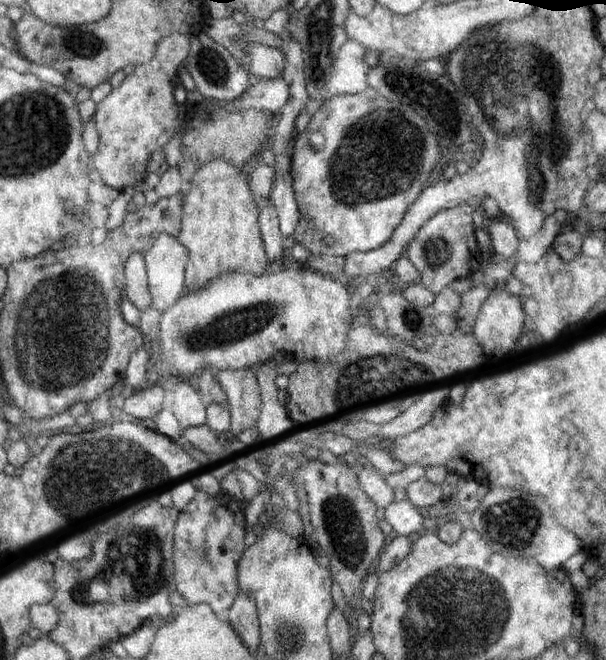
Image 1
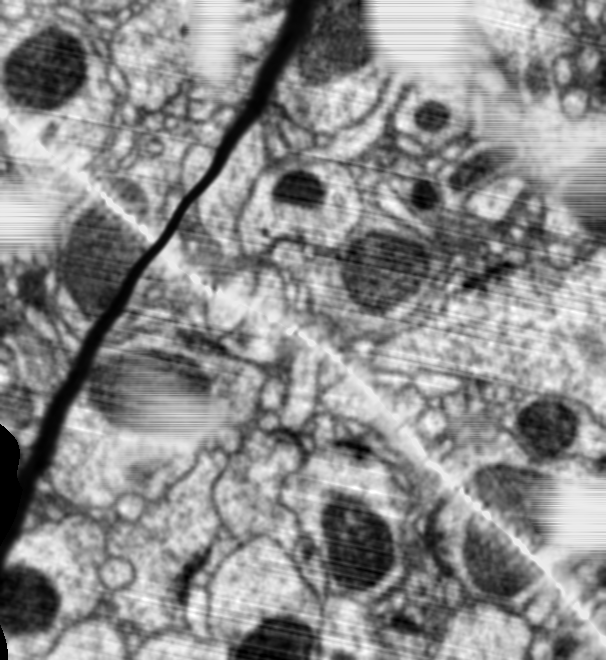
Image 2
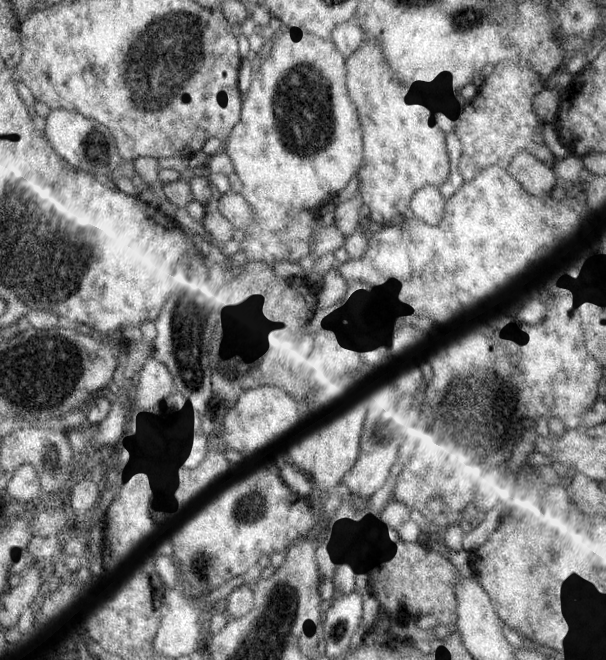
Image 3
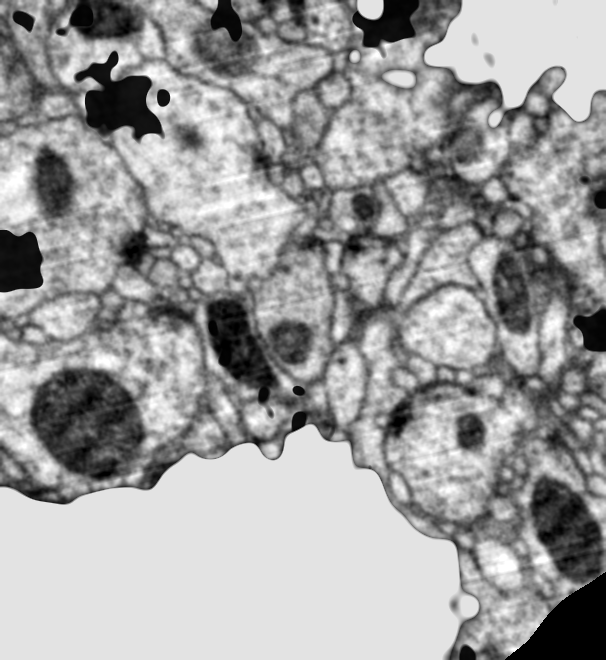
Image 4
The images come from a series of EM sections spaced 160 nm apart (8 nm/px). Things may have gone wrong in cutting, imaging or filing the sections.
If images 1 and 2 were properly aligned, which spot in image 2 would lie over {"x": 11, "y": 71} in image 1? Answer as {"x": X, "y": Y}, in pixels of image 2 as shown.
{"x": 19, "y": 4}

